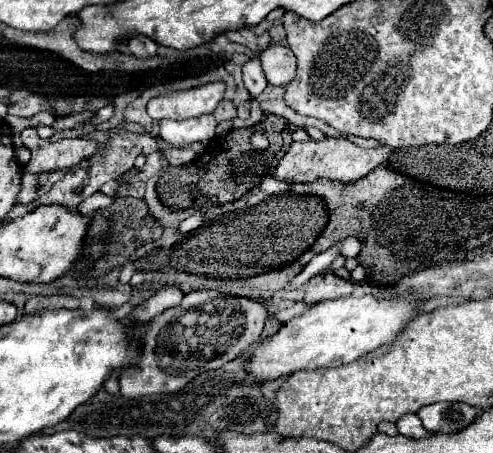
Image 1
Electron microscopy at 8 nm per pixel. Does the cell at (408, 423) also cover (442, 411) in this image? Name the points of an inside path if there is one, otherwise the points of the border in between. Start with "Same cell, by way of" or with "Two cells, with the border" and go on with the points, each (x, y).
Two cells, with the border (417, 413), (417, 416), (419, 416), (419, 418), (421, 419), (423, 426), (427, 429), (427, 432), (430, 433)

